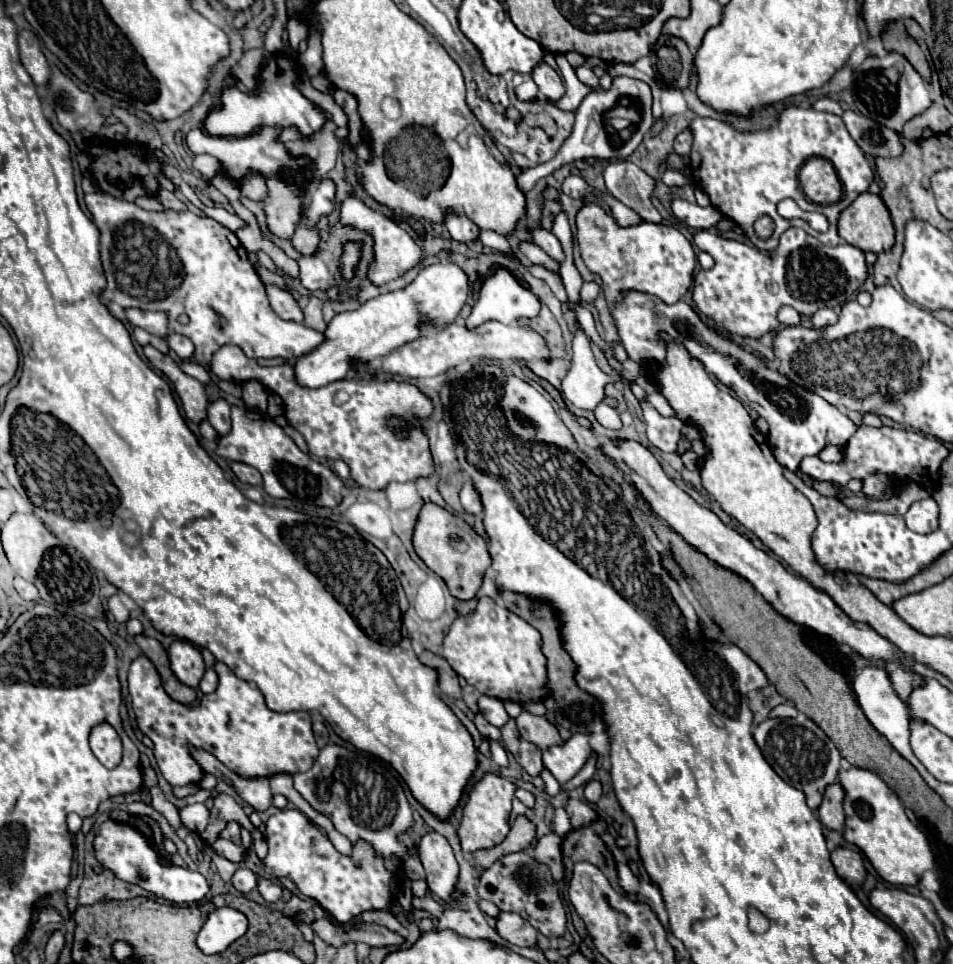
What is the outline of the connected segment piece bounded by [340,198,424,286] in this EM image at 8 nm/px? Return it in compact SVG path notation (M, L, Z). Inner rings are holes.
M346 198L346 200L340 202L340 224L350 226L350 228L360 230L360 232L366 232L366 234L372 236L372 240L374 240L374 258L368 266L368 280L374 286L384 286L386 282L404 276L406 272L410 272L412 268L416 268L424 260L424 248L404 228L400 228L388 216L368 208L360 198Z

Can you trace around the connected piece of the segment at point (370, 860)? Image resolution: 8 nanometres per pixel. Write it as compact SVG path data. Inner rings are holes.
M284 808L272 814L266 822L264 838L268 842L268 856L264 858L266 872L276 878L290 878L304 896L314 898L340 924L346 924L368 910L390 910L390 906L396 902L396 894L400 890L396 882L400 884L400 880L386 868L384 858L366 840L358 840L350 856L340 856L326 834L322 834L320 828L314 826L298 808Z

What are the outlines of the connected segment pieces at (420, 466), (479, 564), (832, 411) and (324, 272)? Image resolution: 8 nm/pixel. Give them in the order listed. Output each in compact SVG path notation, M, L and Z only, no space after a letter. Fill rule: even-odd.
M234 344L222 346L212 356L210 372L216 374L220 380L230 380L236 384L258 380L268 392L280 396L284 416L288 424L304 436L308 452L320 458L344 460L352 470L352 480L362 488L382 490L388 482L394 480L408 482L434 474L434 460L424 430L424 422L432 416L434 402L412 382L380 382L370 372L356 372L352 378L344 378L328 386L310 390L296 382L294 366L258 366L256 360L248 358L242 348ZM338 392L348 394L348 400L344 404L334 402L334 396ZM392 416L404 420L406 436L388 426L388 420Z
M428 502L422 506L416 528L414 528L412 544L416 554L424 560L424 564L430 570L434 570L446 582L452 596L460 600L474 598L474 594L478 592L482 584L482 576L486 568L492 564L486 540L478 536L474 528L468 526L460 516L448 512L446 508L434 502Z
M628 292L624 300L614 306L612 316L628 356L638 364L666 364L666 342L662 334L668 334L676 344L684 344L686 352L700 360L708 374L732 388L742 402L750 404L770 424L770 450L776 460L792 472L798 470L804 456L818 454L828 444L844 446L858 428L846 414L842 414L836 406L830 406L830 402L820 398L816 392L794 384L778 370L768 368L758 354L748 352L734 340L722 336L716 328L702 322L698 312L684 300L668 306L656 296Z
M306 256L298 260L300 264L300 282L308 290L328 290L336 284L336 278L332 272L324 266L324 262L318 262L316 256Z

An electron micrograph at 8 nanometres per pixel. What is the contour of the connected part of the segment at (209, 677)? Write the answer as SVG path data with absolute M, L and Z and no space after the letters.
M210 668L210 670L206 670L206 674L204 674L204 678L202 678L200 690L202 690L204 694L210 694L210 692L214 692L216 688L218 688L218 674Z

